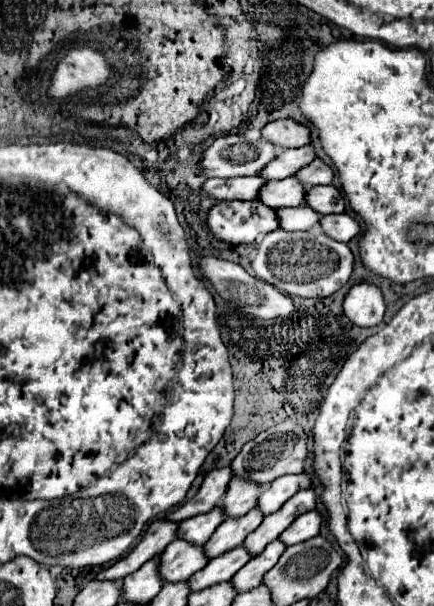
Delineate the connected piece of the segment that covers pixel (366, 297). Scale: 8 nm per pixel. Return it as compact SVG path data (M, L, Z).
M362 282L348 290L344 298L344 314L362 328L370 328L382 322L386 312L384 296L378 286Z

